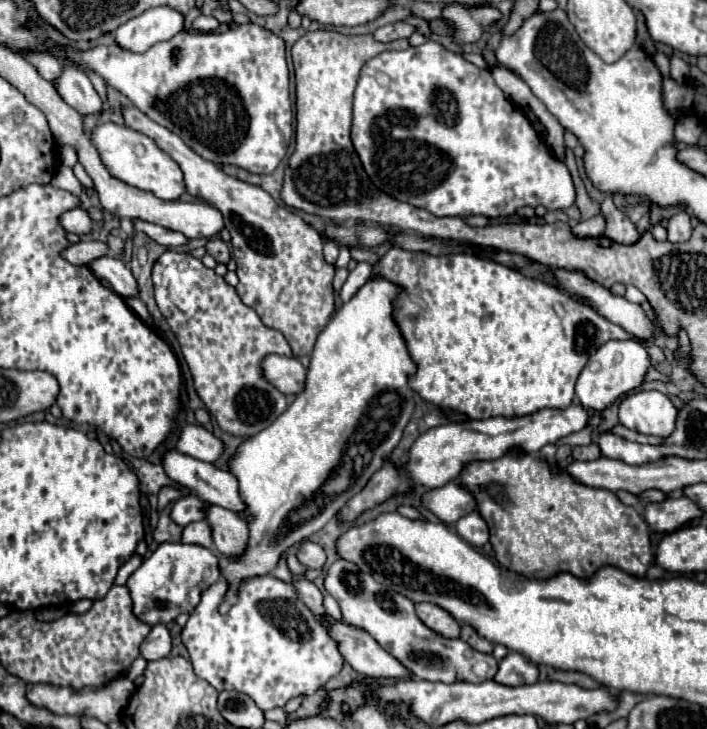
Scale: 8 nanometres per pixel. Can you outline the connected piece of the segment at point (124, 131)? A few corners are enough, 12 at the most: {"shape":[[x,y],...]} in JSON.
{"shape":[[129,126],[91,144],[109,174],[159,198],[185,192],[175,160]]}

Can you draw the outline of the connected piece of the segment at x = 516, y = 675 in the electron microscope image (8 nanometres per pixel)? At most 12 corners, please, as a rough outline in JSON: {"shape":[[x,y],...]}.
{"shape":[[509,652],[499,662],[495,682],[535,684],[539,668]]}

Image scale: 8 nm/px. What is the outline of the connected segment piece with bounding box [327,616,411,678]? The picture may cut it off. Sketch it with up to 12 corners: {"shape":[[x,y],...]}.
{"shape":[[327,616],[345,660],[365,676],[411,672],[365,630]]}

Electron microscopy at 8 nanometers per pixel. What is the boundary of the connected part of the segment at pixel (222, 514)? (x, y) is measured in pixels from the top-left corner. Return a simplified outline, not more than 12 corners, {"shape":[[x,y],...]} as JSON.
{"shape":[[207,504],[205,512],[219,554],[247,542],[247,526],[233,510]]}

